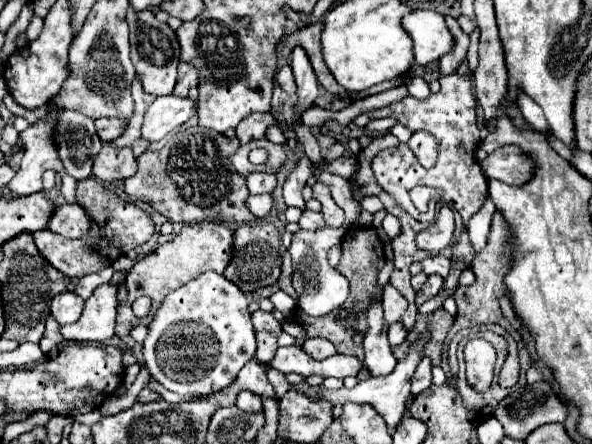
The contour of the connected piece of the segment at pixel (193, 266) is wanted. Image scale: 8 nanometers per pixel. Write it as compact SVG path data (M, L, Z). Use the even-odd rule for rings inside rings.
M206 221L206 223L196 223L196 225L186 225L186 229L182 229L172 241L162 243L156 247L156 251L138 261L126 275L126 289L128 289L128 297L124 303L118 305L118 321L116 321L116 333L130 333L136 325L150 325L150 313L144 319L134 317L132 313L132 301L136 301L142 295L148 295L154 305L152 307L160 307L160 303L166 299L168 293L172 293L174 289L186 285L188 281L196 279L198 275L206 273L206 271L216 271L216 273L224 273L230 257L232 257L232 229L228 229L222 223L214 223L214 221Z

